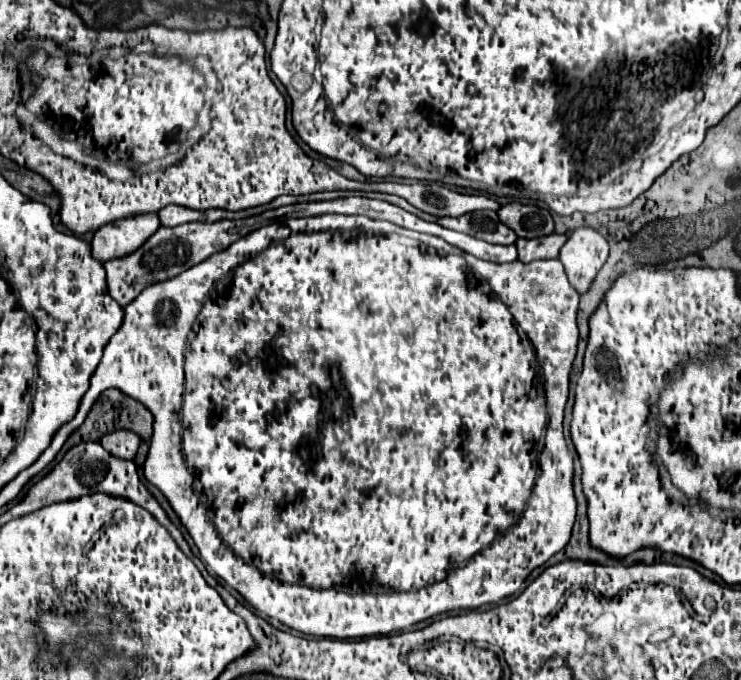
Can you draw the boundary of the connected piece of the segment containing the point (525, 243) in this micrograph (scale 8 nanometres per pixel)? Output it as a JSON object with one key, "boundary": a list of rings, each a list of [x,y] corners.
{"boundary":[[[549,234],[549,236],[541,236],[541,238],[531,238],[531,240],[517,238],[515,246],[517,246],[521,262],[533,262],[533,260],[541,260],[541,258],[557,258],[559,248],[565,242],[567,242],[567,236]]]}

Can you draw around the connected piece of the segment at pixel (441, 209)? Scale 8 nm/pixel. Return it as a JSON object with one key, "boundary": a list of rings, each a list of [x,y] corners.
{"boundary":[[[377,182],[379,192],[397,194],[411,202],[415,208],[433,216],[461,216],[473,210],[499,210],[499,204],[483,194],[459,194],[443,184],[399,184]]]}

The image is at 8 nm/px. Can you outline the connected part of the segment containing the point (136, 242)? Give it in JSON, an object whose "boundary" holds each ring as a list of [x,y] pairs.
{"boundary":[[[157,214],[131,216],[101,226],[91,240],[93,256],[99,262],[107,262],[119,256],[127,256],[137,250],[159,228]]]}

